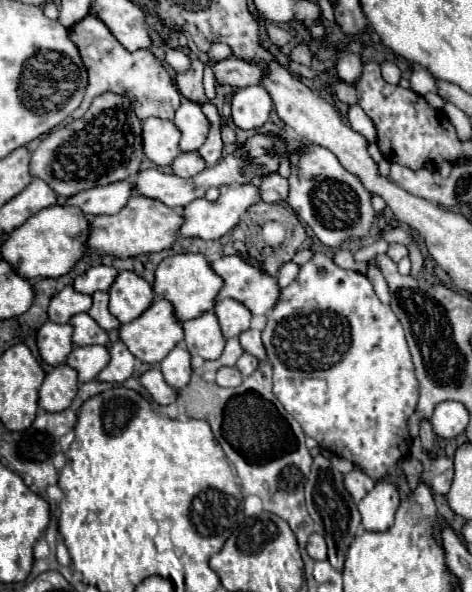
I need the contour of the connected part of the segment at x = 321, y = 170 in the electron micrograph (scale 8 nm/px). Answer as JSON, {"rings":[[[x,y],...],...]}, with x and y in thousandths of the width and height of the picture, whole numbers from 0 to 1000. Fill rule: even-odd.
{"rings":[[[650,245],[621,255],[612,336],[608,343],[633,360],[633,367],[663,387],[672,404],[693,417],[718,417],[727,407],[761,407],[790,383],[799,360],[786,350],[786,329],[765,306],[727,285],[718,269],[689,248]]]}

